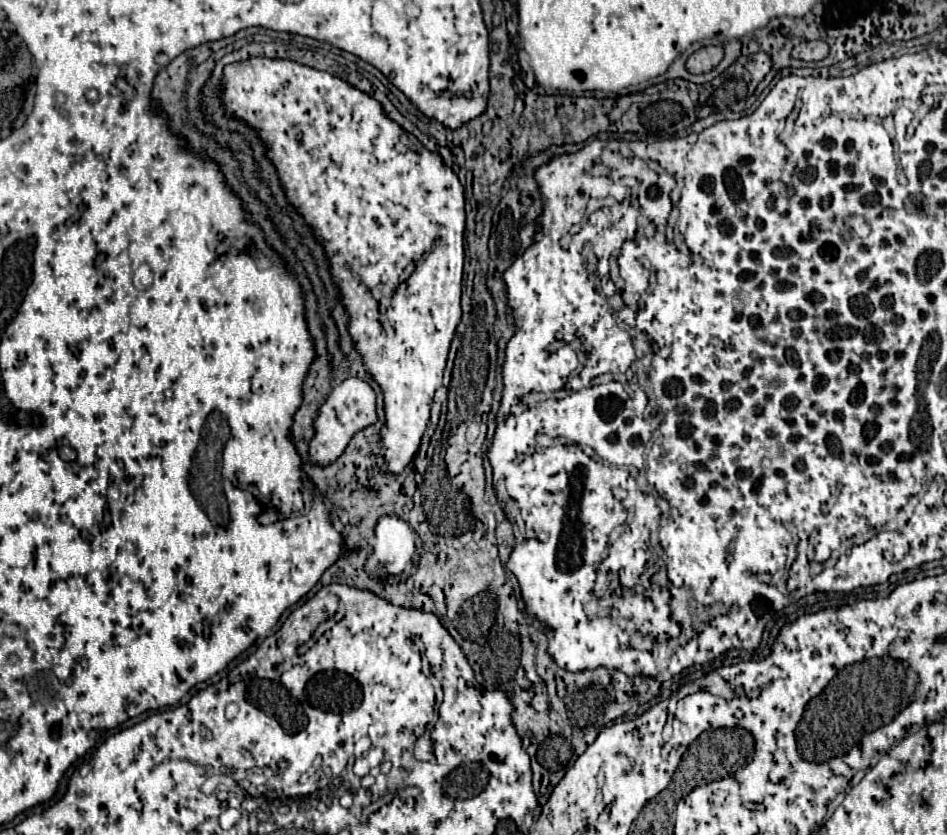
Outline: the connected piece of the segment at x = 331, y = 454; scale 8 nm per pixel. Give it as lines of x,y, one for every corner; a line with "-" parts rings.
350,377
346,381
342,381
326,399
326,403
322,405
318,417
316,417
316,435
310,441
310,461
316,465
328,465
334,459
338,459
342,455
342,451
346,449
346,445
350,443
352,435
374,425
378,421
378,413
376,413
376,393
374,389
358,379
358,377

